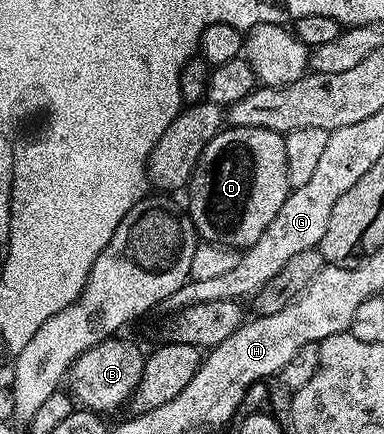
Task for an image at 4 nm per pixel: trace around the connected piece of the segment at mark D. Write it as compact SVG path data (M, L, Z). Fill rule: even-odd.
M229 125L221 129L206 144L202 156L192 173L192 180L186 187L188 202L186 209L196 225L197 235L203 241L216 242L220 246L247 248L253 246L270 228L270 220L278 216L278 208L287 200L290 193L286 176L286 144L284 135L270 128L242 128Z

